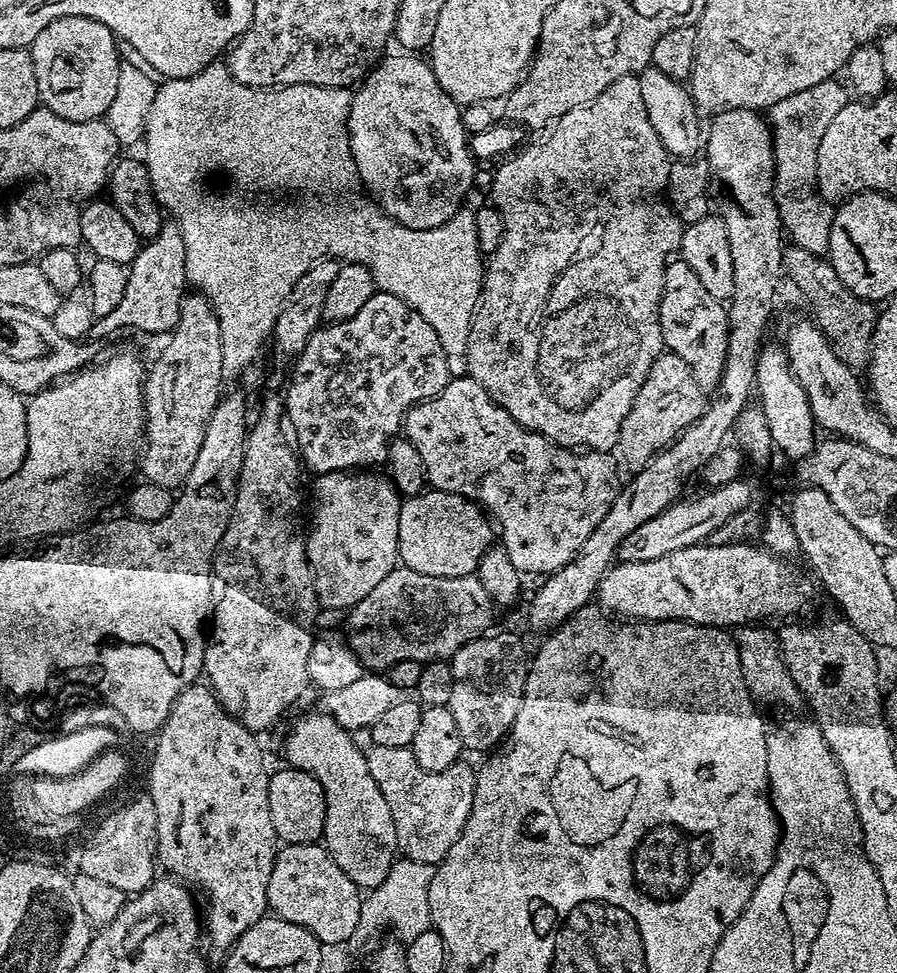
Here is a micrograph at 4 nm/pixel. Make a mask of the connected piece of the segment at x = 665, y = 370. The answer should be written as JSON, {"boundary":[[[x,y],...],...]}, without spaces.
{"boundary":[[[665,351],[654,366],[650,366],[650,374],[646,382],[642,382],[642,390],[638,390],[638,398],[634,398],[630,414],[626,414],[622,422],[618,452],[624,455],[632,470],[645,468],[704,413],[705,407],[706,393],[698,382],[694,382],[690,366],[686,366],[686,362],[672,352]]]}

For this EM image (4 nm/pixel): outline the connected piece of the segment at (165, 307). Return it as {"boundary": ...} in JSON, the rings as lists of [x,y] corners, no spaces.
{"boundary":[[[165,222],[159,234],[147,241],[132,259],[122,302],[95,321],[95,331],[116,332],[119,328],[133,328],[136,332],[149,332],[152,336],[171,334],[180,321],[180,303],[184,301],[189,287],[185,258],[186,246],[182,242],[180,227],[174,222]]]}

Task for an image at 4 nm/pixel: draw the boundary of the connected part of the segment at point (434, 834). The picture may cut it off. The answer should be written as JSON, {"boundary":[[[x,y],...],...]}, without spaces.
{"boundary":[[[372,744],[366,755],[374,782],[378,782],[378,790],[382,790],[386,806],[390,806],[396,842],[403,855],[409,860],[439,864],[450,846],[458,842],[458,834],[462,834],[466,818],[470,818],[476,797],[477,769],[472,769],[465,762],[457,762],[441,772],[424,770],[418,764],[418,758],[414,758],[411,748],[398,746]]]}

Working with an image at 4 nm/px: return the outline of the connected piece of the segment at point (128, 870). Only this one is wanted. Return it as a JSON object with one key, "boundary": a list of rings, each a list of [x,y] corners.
{"boundary":[[[141,794],[137,800],[116,808],[92,833],[87,833],[81,850],[81,870],[90,878],[99,878],[118,886],[126,894],[139,894],[157,879],[156,839],[158,818],[151,796]]]}

